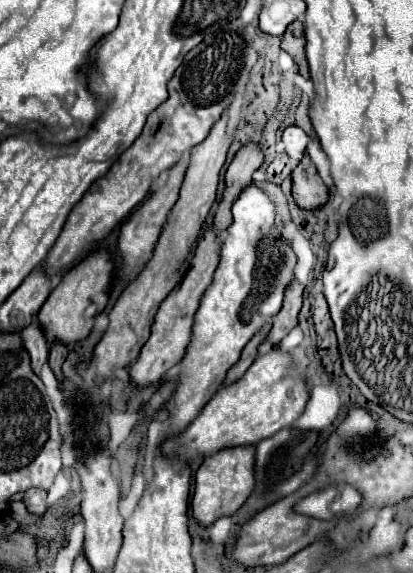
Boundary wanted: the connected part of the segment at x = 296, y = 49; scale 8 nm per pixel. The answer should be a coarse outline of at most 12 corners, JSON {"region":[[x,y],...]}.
{"region":[[300,21],[288,25],[282,49],[292,55],[302,77],[308,79],[304,27]]}

